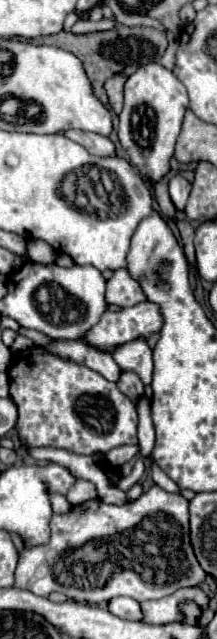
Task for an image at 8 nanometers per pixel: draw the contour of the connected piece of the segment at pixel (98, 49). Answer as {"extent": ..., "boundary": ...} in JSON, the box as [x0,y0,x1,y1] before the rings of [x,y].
{"extent":[42,24,168,104],"boundary":[[[118,24],[116,28],[112,30],[106,30],[106,32],[90,32],[90,34],[72,34],[72,32],[58,32],[54,36],[44,36],[42,38],[42,44],[52,44],[52,46],[58,46],[58,48],[64,48],[76,56],[80,56],[86,72],[88,72],[88,78],[92,80],[92,86],[94,86],[94,92],[96,96],[108,104],[108,96],[104,92],[104,82],[122,72],[126,66],[130,64],[148,64],[148,62],[158,62],[162,58],[162,54],[166,52],[166,46],[168,46],[168,40],[166,40],[166,32],[162,30],[156,30],[156,28],[150,28],[150,26],[134,26],[134,28],[128,28],[128,26],[122,26]]]}

